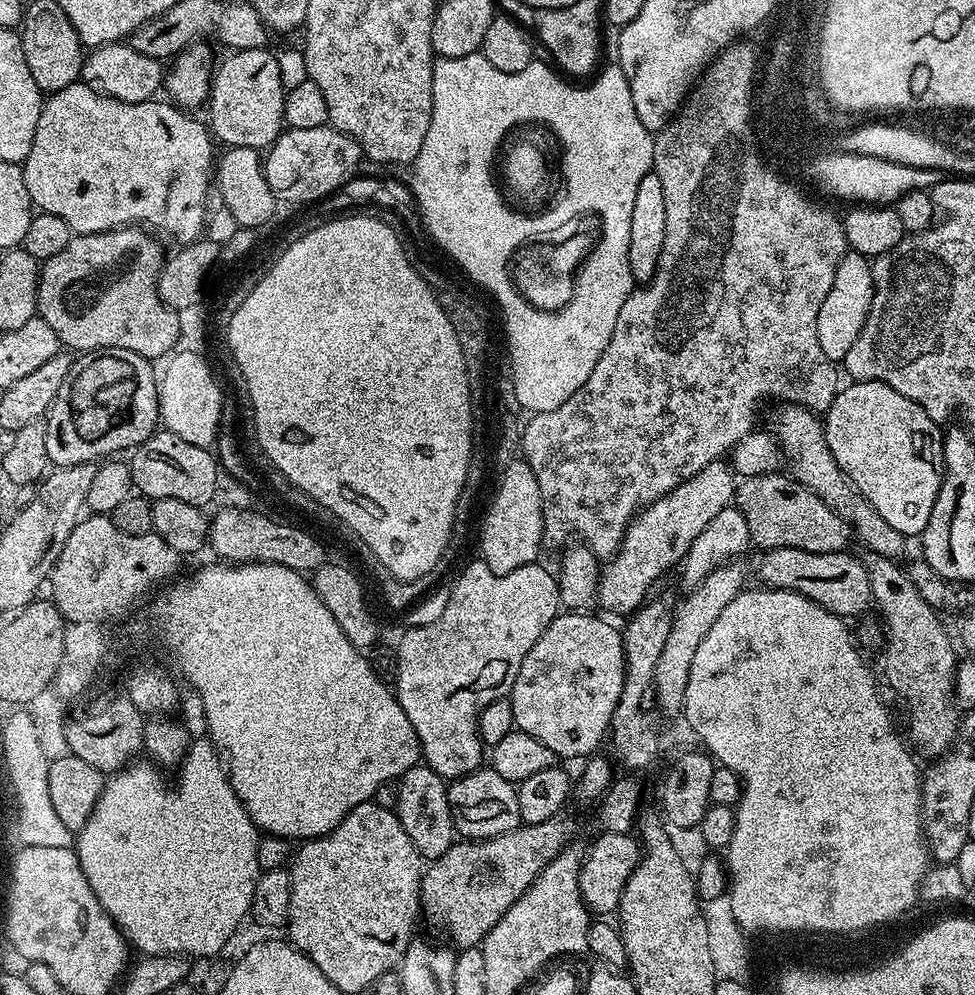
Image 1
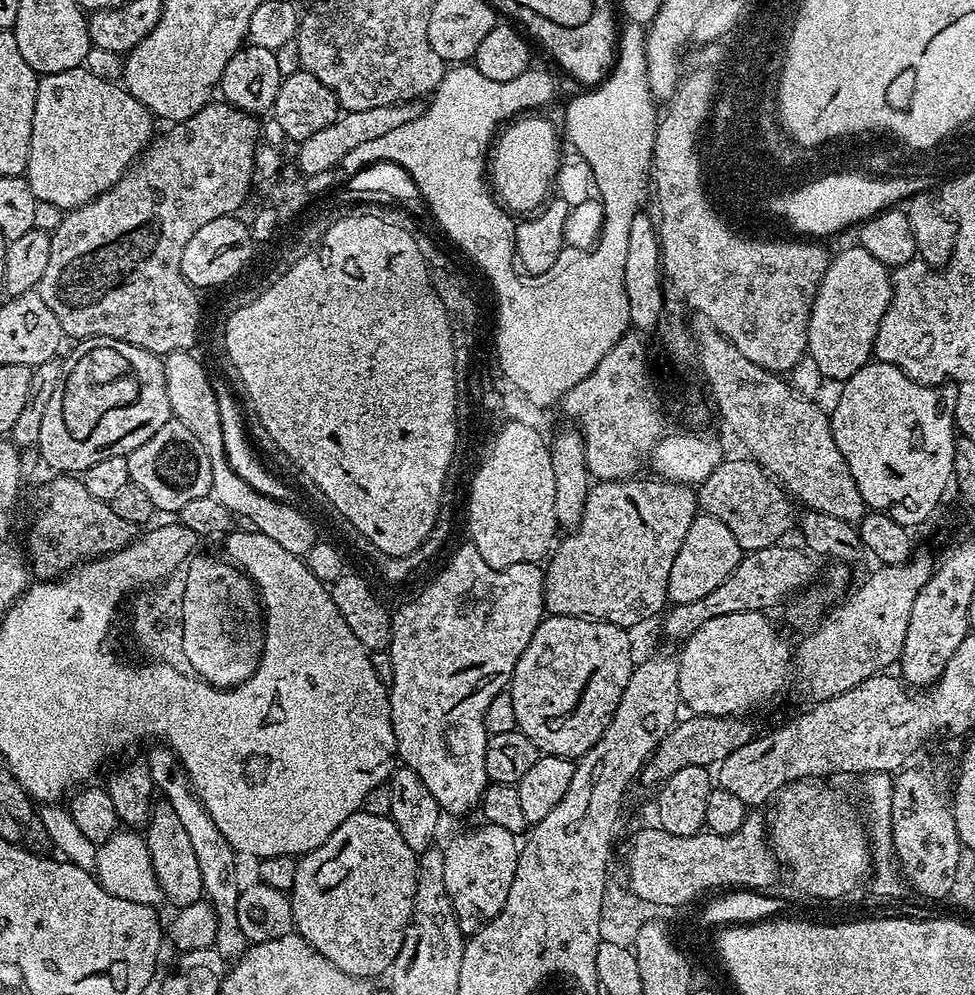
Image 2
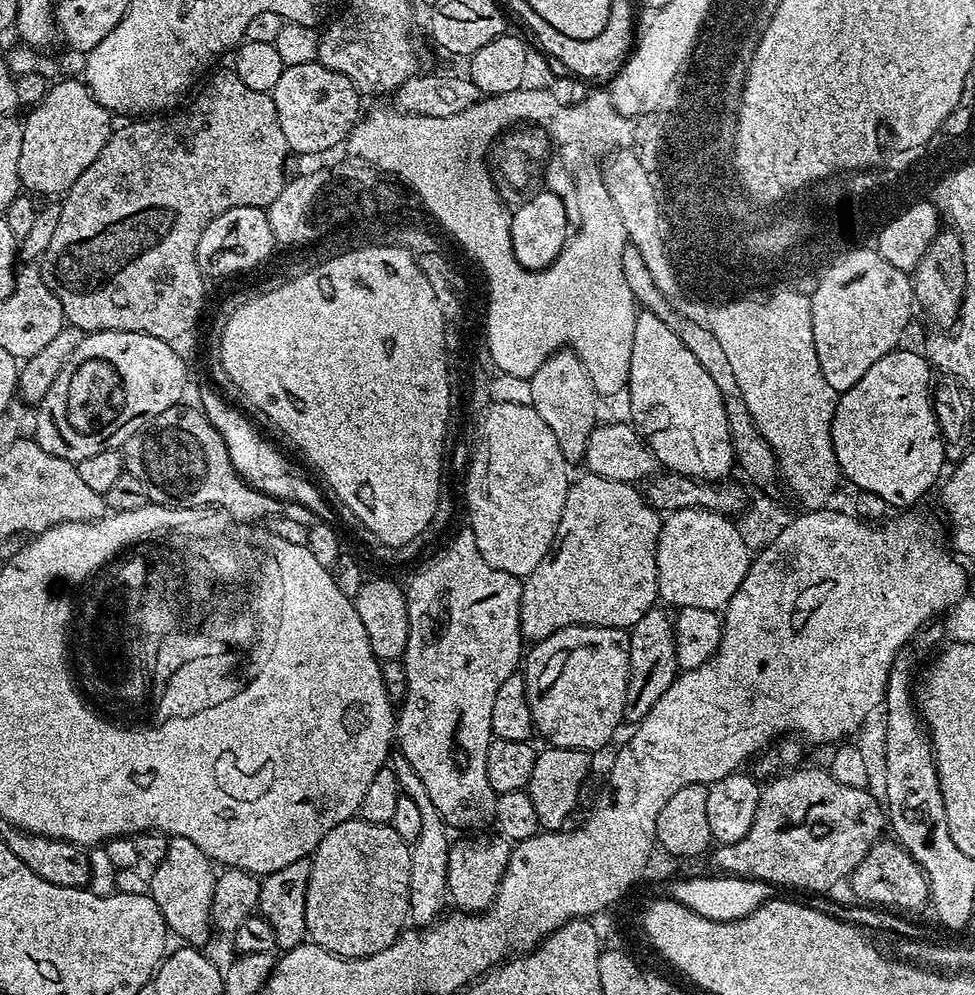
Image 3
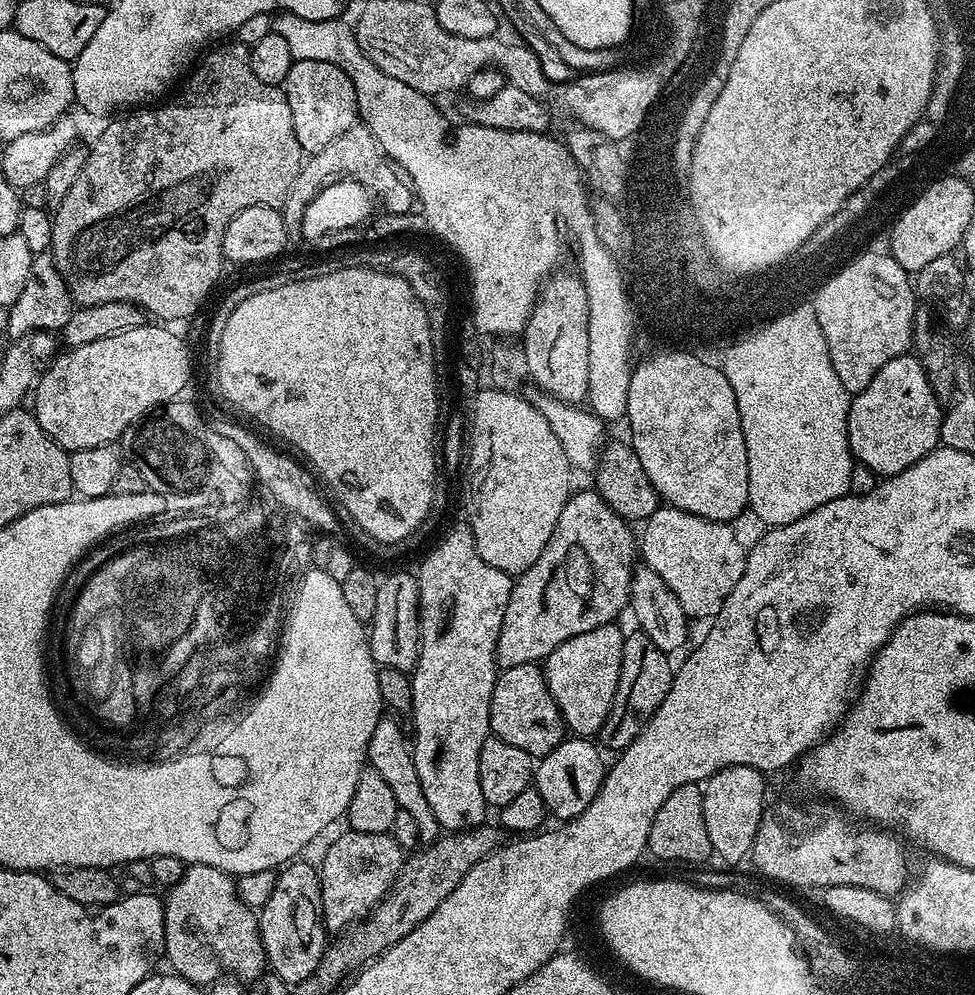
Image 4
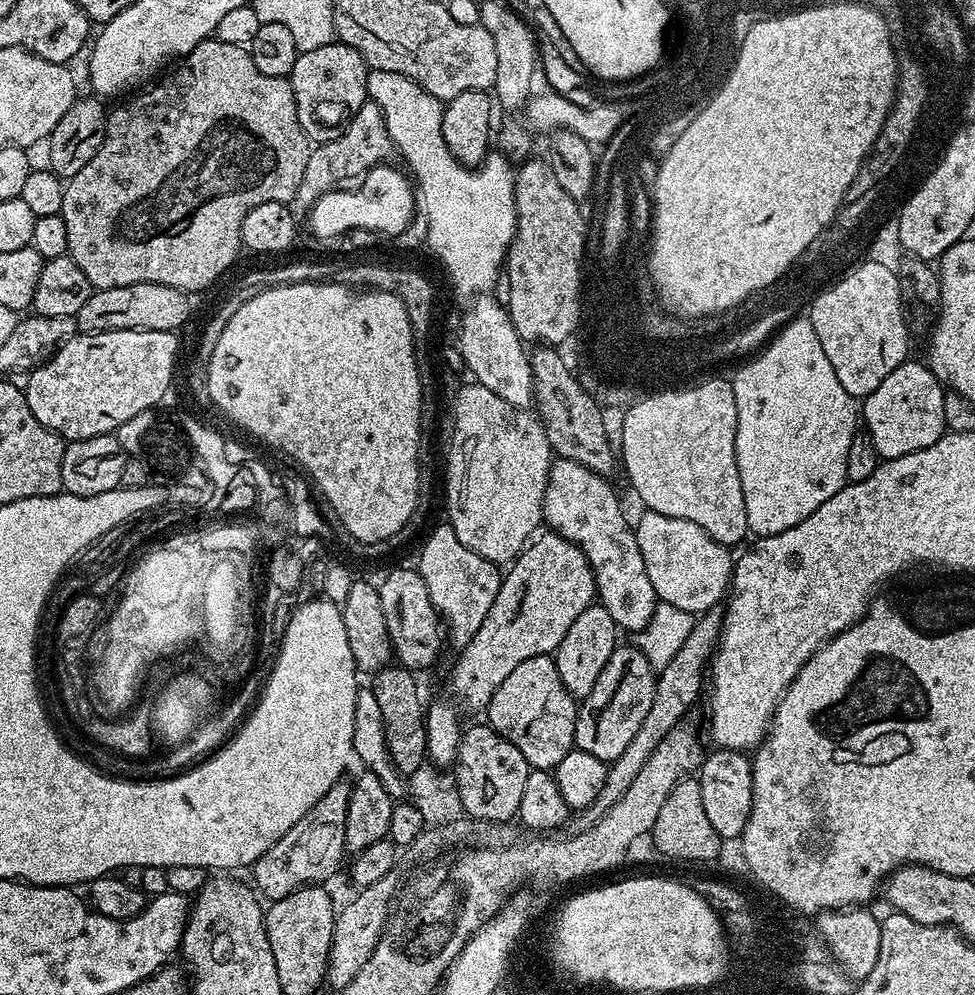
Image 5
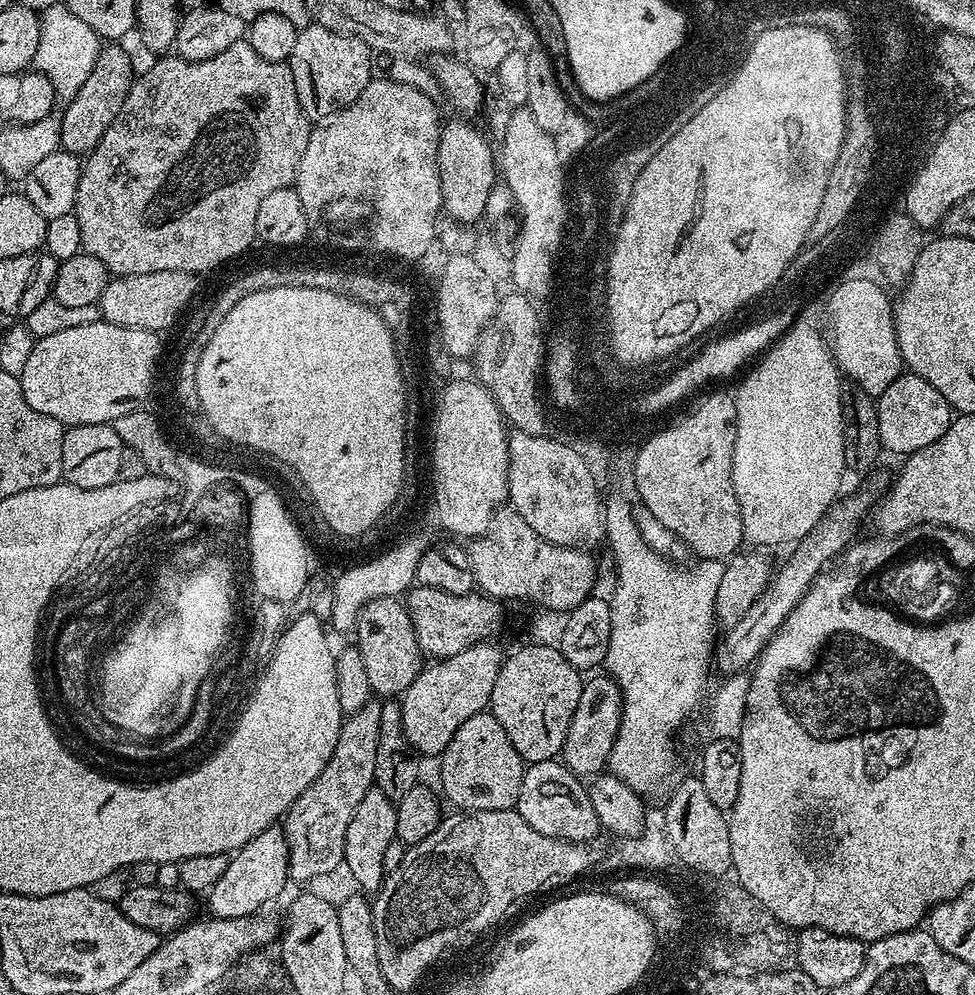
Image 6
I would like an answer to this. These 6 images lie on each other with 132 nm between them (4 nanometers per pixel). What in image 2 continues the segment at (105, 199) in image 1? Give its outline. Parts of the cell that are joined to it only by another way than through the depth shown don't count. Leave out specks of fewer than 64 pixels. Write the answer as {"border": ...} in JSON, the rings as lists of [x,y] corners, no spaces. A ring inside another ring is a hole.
{"border":[[[84,66],[74,70],[62,70],[62,74],[50,74],[49,76],[40,76],[36,82],[36,101],[34,102],[34,118],[32,119],[32,129],[30,130],[30,158],[28,159],[27,178],[30,182],[30,190],[34,190],[37,200],[42,202],[52,202],[63,210],[81,208],[86,202],[101,196],[106,190],[113,188],[119,180],[122,179],[125,172],[136,163],[141,152],[148,147],[153,139],[152,123],[154,117],[138,98],[134,98],[128,93],[127,88],[111,79],[103,80],[95,74],[88,72]]]}

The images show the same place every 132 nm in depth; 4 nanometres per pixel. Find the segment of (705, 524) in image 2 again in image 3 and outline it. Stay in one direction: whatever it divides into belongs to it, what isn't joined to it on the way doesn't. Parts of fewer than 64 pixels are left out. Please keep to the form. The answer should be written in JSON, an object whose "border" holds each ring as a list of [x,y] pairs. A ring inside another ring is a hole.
{"border":[[[700,510],[673,512],[663,521],[660,537],[656,543],[656,561],[660,571],[659,599],[665,605],[673,604],[673,609],[701,608],[719,613],[727,608],[730,598],[738,590],[742,578],[746,578],[750,551],[732,522],[724,528],[724,540],[699,540],[700,532],[692,524],[700,524],[706,519]]]}

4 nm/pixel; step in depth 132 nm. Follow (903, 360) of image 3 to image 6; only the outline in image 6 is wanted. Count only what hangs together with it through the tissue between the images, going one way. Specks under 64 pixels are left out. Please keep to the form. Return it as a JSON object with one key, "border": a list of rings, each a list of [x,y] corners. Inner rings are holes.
{"border":[[[901,374],[876,400],[878,410],[878,434],[880,447],[885,453],[901,452],[901,457],[907,458],[912,453],[922,450],[922,446],[930,446],[930,442],[938,442],[946,434],[953,422],[954,410],[926,382],[926,378],[918,378],[911,374]]]}

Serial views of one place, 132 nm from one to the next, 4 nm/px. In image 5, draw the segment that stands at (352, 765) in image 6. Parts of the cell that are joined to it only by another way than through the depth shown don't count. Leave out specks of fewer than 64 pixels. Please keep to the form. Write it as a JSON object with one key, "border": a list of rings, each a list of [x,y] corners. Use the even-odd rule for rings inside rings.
{"border":[[[344,778],[330,786],[330,790],[322,794],[322,798],[318,798],[318,802],[314,802],[314,806],[310,806],[310,810],[306,810],[306,814],[302,814],[302,818],[298,818],[298,822],[294,822],[294,826],[290,826],[290,830],[286,830],[278,842],[274,842],[274,846],[270,846],[262,858],[250,865],[251,883],[265,901],[286,898],[304,885],[323,885],[324,880],[330,879],[339,870],[344,856],[346,860],[346,810],[351,793],[351,783]]]}

